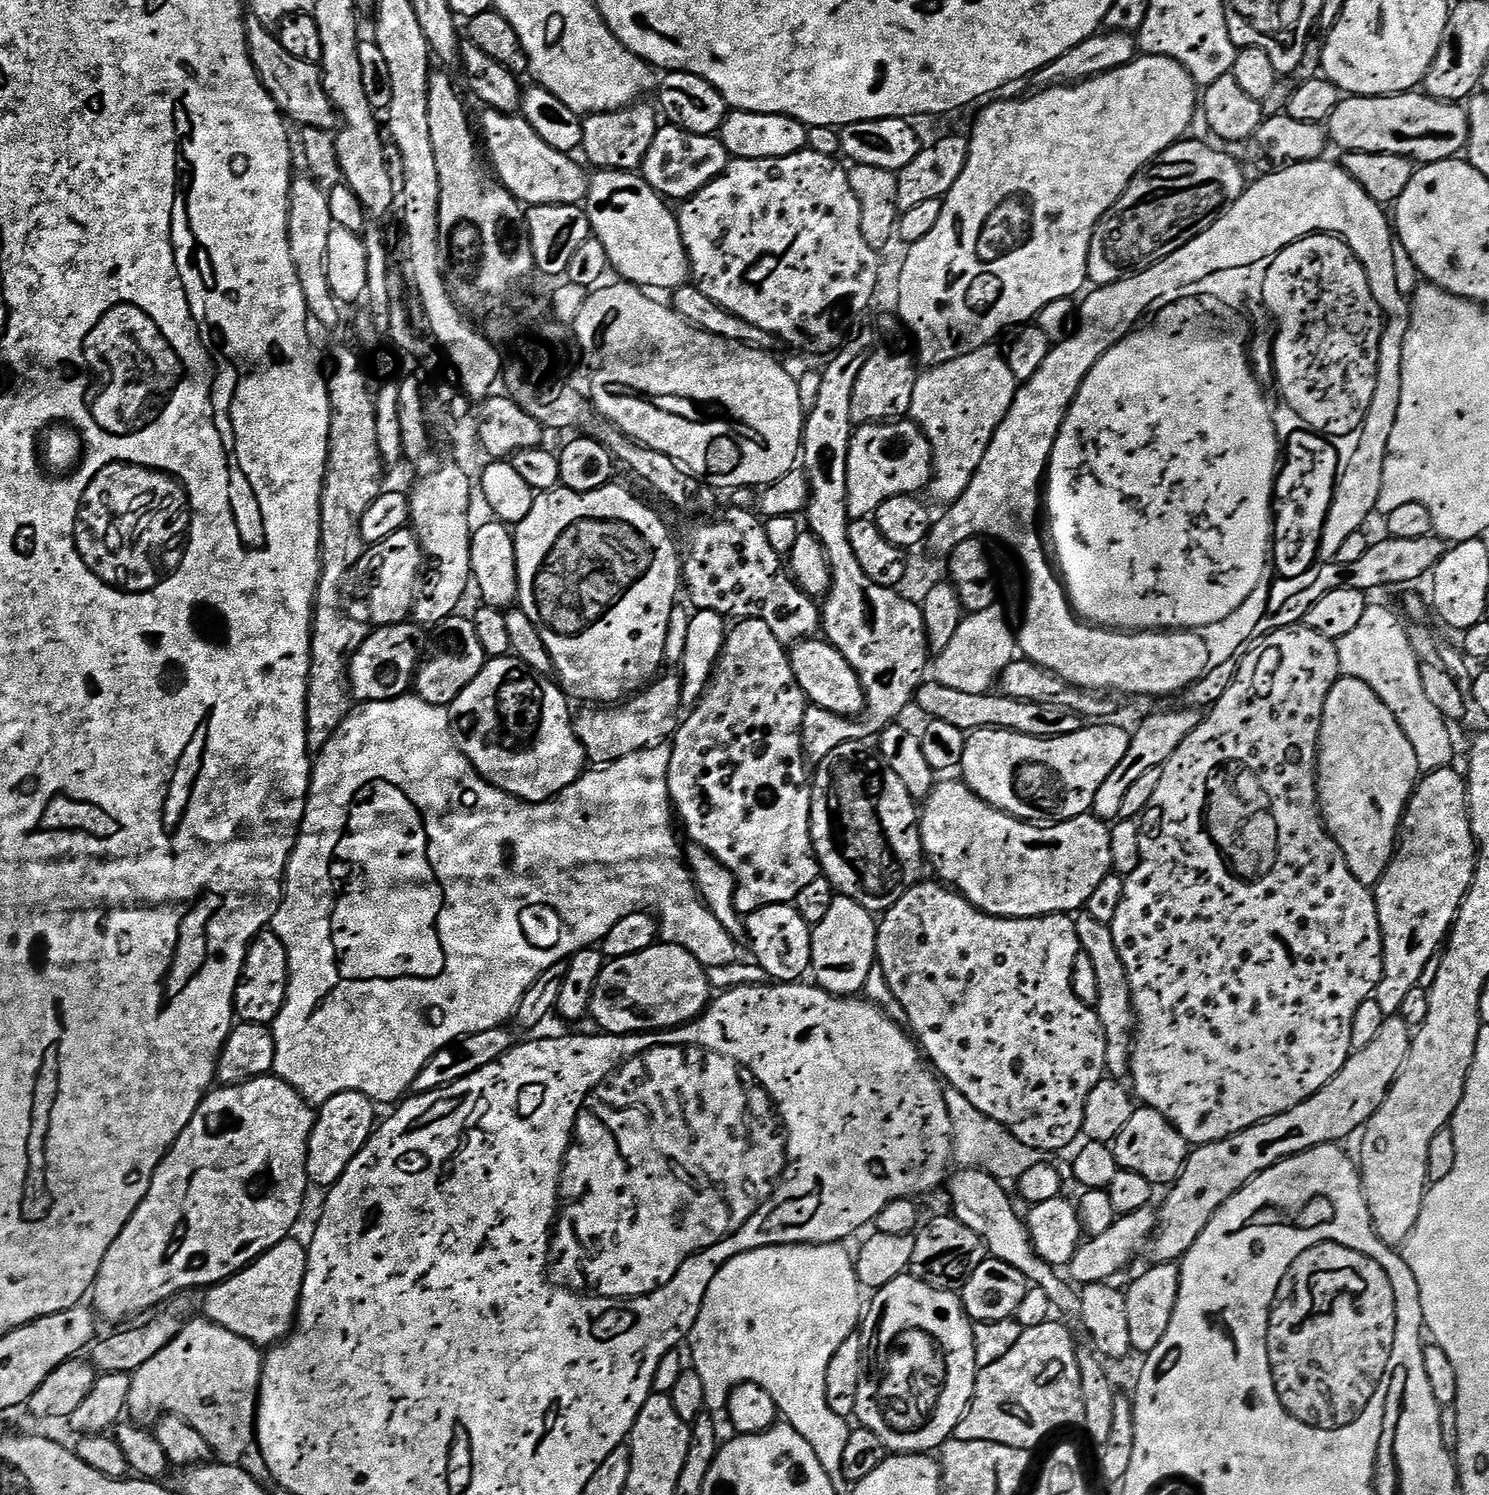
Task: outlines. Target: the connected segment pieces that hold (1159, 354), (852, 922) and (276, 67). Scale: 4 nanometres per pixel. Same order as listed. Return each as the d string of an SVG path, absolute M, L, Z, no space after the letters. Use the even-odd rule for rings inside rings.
M1184 300L1184 304L1176 304L1176 308L1168 308L1160 320L1154 320L1153 328L1148 332L1140 332L1140 336L1132 336L1128 344L1118 342L1098 362L1094 362L1094 370L1086 374L1070 410L1060 427L1058 438L1054 442L1052 457L1048 463L1048 474L1046 477L1046 528L1052 531L1050 536L1050 548L1054 553L1054 564L1058 569L1060 579L1067 577L1072 598L1075 600L1076 608L1084 613L1084 616L1092 617L1105 624L1117 624L1120 627L1191 627L1195 624L1212 623L1220 620L1221 616L1228 612L1238 610L1242 605L1249 603L1252 598L1252 587L1260 579L1260 571L1264 566L1265 539L1268 536L1268 492L1272 483L1272 470L1278 462L1278 440L1279 434L1275 428L1275 422L1271 418L1273 412L1269 397L1264 397L1265 389L1260 381L1250 375L1250 369L1245 364L1242 340L1236 331L1235 316L1231 316L1217 300Z
M837 895L826 918L812 928L811 975L815 983L832 996L856 996L863 993L866 974L877 967L876 930L878 920L858 902L848 896Z
M255 18L247 21L248 49L254 62L254 70L266 86L266 90L274 98L274 102L289 121L297 120L303 127L335 129L338 124L338 113L332 107L330 98L324 89L324 78L317 65L301 62L291 54L282 50L277 33L270 30L269 25Z

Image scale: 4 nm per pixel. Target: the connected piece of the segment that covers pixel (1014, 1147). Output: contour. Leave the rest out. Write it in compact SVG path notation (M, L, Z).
M945 1087L944 1097L952 1123L954 1156L963 1167L978 1168L1001 1182L1009 1182L1008 1180L1020 1182L1023 1181L1023 1175L1030 1166L1036 1166L1046 1160L1045 1153L1026 1146L1004 1125L994 1122L988 1116L983 1116L957 1088Z

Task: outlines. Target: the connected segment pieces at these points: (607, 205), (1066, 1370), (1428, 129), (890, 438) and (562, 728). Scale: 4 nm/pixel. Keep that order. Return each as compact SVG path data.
M597 171L588 181L588 198L586 211L588 221L592 227L592 236L606 248L608 263L611 271L617 272L621 281L635 284L638 288L653 290L652 288L668 288L675 290L683 284L689 283L690 269L686 246L682 242L680 221L677 213L672 212L669 201L658 195L654 189L644 181L643 175L636 172L606 172Z
M1048 1320L1033 1328L1025 1327L1016 1345L1003 1358L998 1358L998 1362L990 1362L990 1366L977 1371L972 1405L968 1407L968 1413L962 1422L958 1422L955 1439L962 1442L998 1442L1015 1448L1036 1450L1055 1428L1060 1428L1063 1424L1083 1425L1084 1399L1080 1367L1076 1361L1078 1345L1072 1341L1073 1333L1067 1323L1059 1323Z
M1420 90L1403 92L1397 96L1345 95L1334 106L1334 114L1326 122L1329 141L1340 147L1341 153L1398 154L1423 166L1459 157L1468 147L1468 109L1463 103L1435 100Z
M911 419L883 424L862 424L852 433L846 466L848 515L852 520L875 517L886 498L920 494L932 482L932 447L926 434Z
M509 654L491 657L478 678L474 678L458 698L454 698L447 710L452 723L452 737L487 784L493 784L498 790L528 804L541 804L554 799L586 771L584 747L576 736L574 712L568 709L568 704L569 697L564 695L563 688L555 679L539 676L517 656Z

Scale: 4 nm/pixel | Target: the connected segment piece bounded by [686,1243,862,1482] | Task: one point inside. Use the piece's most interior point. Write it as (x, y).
(774, 1317)

